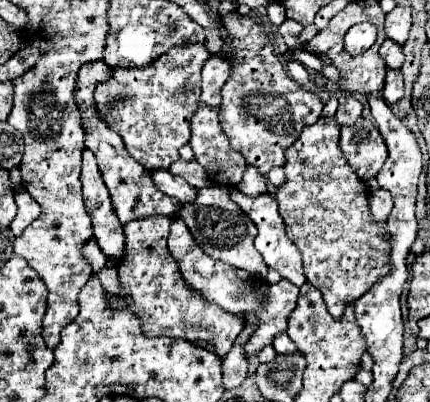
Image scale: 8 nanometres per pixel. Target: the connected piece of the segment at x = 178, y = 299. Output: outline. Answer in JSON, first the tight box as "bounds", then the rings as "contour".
{"bounds":[105,216,243,358],"contour":[[[149,216],[141,220],[131,220],[123,226],[125,238],[129,238],[123,260],[119,262],[119,282],[125,296],[131,298],[127,304],[121,296],[105,292],[107,304],[113,310],[131,310],[141,322],[145,336],[175,336],[191,342],[205,342],[215,350],[215,356],[225,358],[233,348],[235,338],[243,330],[243,322],[233,314],[211,306],[199,294],[195,294],[179,274],[179,266],[167,250],[167,232],[171,226],[171,216]]]}

